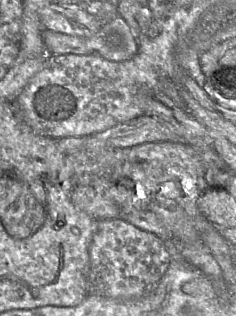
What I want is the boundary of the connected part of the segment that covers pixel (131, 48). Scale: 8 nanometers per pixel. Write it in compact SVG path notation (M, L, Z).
M121 16L101 24L99 31L91 37L70 36L50 30L43 30L41 37L45 53L50 56L96 54L107 61L124 62L137 52L137 41Z

